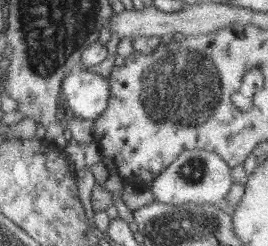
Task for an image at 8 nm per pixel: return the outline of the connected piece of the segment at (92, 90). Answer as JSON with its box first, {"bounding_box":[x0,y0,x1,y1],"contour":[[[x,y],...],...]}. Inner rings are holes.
{"bounding_box":[60,68,111,120],"contour":[[[77,68],[61,81],[60,87],[60,97],[63,97],[66,102],[68,116],[72,117],[77,116],[78,118],[95,120],[105,111],[109,96],[111,96],[107,77],[97,75],[91,69],[81,70]]]}

